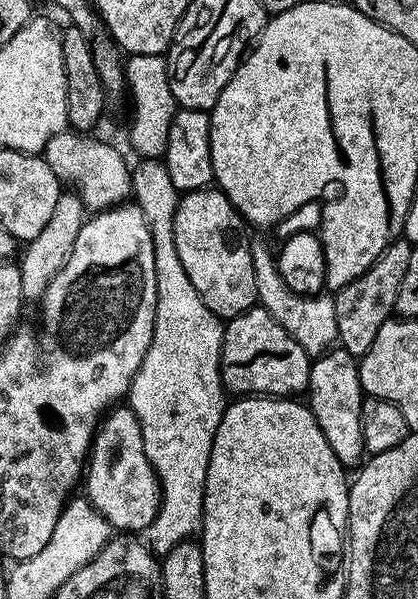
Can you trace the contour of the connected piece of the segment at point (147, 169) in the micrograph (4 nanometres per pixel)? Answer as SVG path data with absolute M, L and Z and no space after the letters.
M138 159L133 164L130 173L130 190L132 192L133 202L144 213L144 217L150 226L152 233L152 253L156 261L156 317L154 318L154 328L152 329L152 345L148 345L148 353L144 353L144 361L140 365L140 369L136 373L136 377L130 386L128 396L128 406L131 412L138 419L140 425L140 433L144 441L144 453L148 457L148 461L154 467L154 476L158 478L160 484L160 502L158 504L158 512L152 521L152 525L148 525L144 532L145 542L148 544L151 551L155 555L161 557L171 551L176 545L180 545L185 539L194 539L202 530L202 510L204 509L204 485L208 477L208 461L212 453L212 441L216 437L216 429L220 429L220 421L222 413L226 409L228 402L227 392L222 385L222 332L224 330L223 320L219 319L216 313L212 313L212 309L208 309L208 305L204 305L204 301L200 301L200 293L196 293L196 288L192 286L191 279L188 278L188 273L184 273L184 264L180 262L180 256L176 253L176 235L172 233L172 225L176 215L176 205L180 198L180 193L176 189L176 185L172 185L172 177L168 177L168 169L162 159Z

